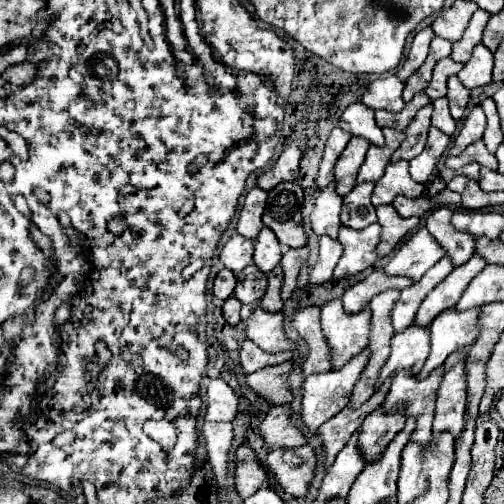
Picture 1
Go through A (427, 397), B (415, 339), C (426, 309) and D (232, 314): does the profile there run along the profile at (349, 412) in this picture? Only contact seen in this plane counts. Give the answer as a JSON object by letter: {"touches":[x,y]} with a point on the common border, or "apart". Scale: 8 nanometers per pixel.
{"A":{"touches":[388,391]},"B":{"touches":[383,381]},"C":"apart","D":"apart"}

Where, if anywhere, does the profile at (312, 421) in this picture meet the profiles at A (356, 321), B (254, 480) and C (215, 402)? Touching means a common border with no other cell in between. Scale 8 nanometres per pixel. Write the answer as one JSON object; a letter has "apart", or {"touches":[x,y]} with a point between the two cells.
{"A":{"touches":[351,358]},"B":"apart","C":"apart"}

